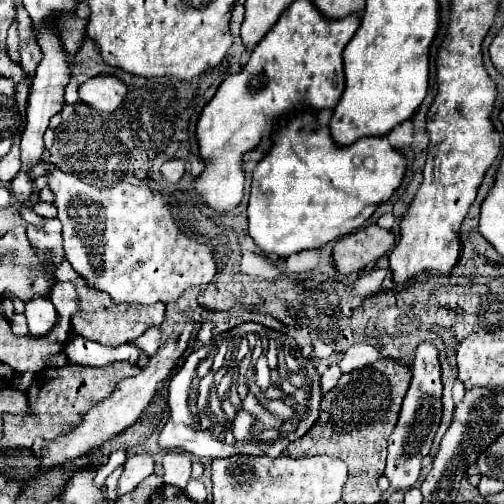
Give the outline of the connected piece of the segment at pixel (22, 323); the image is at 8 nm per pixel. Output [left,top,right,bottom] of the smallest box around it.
[11,313,28,336]

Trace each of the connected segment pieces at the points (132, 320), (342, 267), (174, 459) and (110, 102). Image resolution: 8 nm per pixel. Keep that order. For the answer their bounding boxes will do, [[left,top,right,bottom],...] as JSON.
[[72,297,164,347],[334,225,394,275],[164,451,192,489],[78,75,128,113]]

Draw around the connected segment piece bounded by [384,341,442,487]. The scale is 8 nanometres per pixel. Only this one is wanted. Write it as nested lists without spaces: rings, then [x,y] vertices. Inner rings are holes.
[[[430,341],[418,345],[416,359],[412,363],[410,389],[402,401],[398,423],[388,437],[388,461],[384,475],[392,487],[414,487],[420,477],[420,461],[428,455],[432,439],[438,431],[442,417],[442,369],[438,361],[438,349]]]

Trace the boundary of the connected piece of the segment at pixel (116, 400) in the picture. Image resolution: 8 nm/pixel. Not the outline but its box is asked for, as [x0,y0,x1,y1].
[42,337,182,469]

